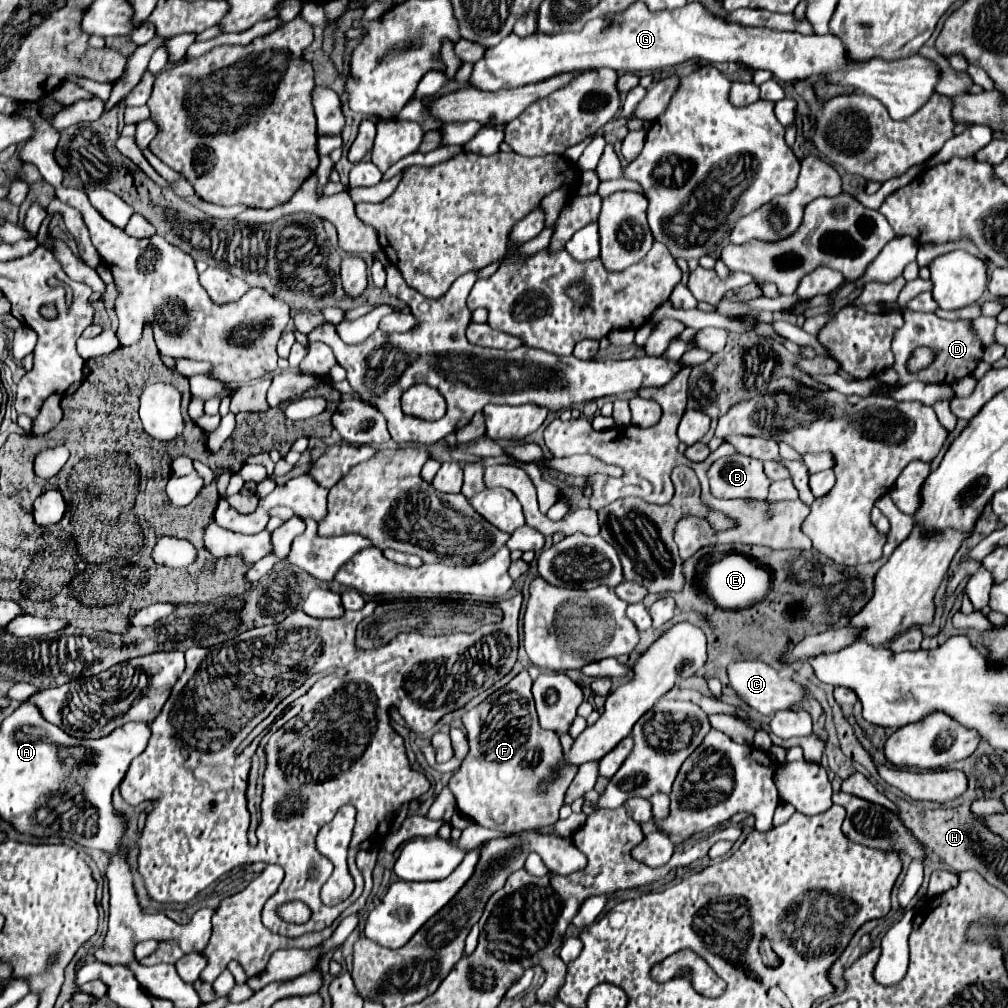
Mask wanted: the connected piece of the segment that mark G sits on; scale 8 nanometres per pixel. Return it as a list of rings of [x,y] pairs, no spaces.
[[[634,2],[624,10],[624,14],[606,16],[606,18],[594,18],[590,20],[580,32],[556,32],[556,34],[544,34],[536,32],[532,36],[520,38],[516,34],[508,34],[498,46],[492,46],[486,50],[484,58],[474,64],[472,80],[470,84],[480,90],[498,92],[500,88],[520,88],[536,82],[544,82],[548,78],[554,78],[564,72],[580,72],[580,70],[598,70],[598,68],[612,68],[616,72],[642,72],[642,70],[658,70],[658,68],[670,68],[684,64],[688,60],[704,60],[708,64],[724,64],[724,62],[736,62],[746,66],[748,70],[770,70],[774,78],[782,82],[796,82],[796,80],[824,80],[834,86],[852,86],[876,100],[880,100],[890,118],[904,120],[912,116],[928,98],[934,94],[934,86],[940,80],[940,74],[934,66],[934,62],[922,58],[922,56],[908,56],[900,60],[882,60],[872,58],[868,62],[854,62],[848,58],[848,52],[840,38],[826,34],[826,36],[802,36],[798,32],[776,32],[770,28],[750,28],[740,26],[736,22],[722,20],[714,14],[710,14],[700,2],[688,2],[680,10],[670,12],[650,12],[644,2]]]

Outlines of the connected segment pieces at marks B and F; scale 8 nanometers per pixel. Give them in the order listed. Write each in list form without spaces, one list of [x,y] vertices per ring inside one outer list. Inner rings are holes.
[[[744,454],[716,460],[708,470],[708,478],[716,498],[766,500],[768,496],[770,480],[764,474],[762,462]]]
[[[526,670],[518,672],[506,686],[492,692],[484,702],[470,708],[462,720],[468,732],[468,754],[456,774],[450,778],[448,788],[452,790],[458,810],[462,816],[470,818],[474,824],[480,824],[490,830],[504,832],[522,832],[536,826],[552,826],[558,822],[558,810],[564,805],[564,796],[571,781],[578,771],[576,766],[561,766],[556,778],[551,778],[552,764],[562,758],[562,746],[556,732],[544,730],[538,724],[536,710],[526,704],[526,696],[530,696],[532,678]]]

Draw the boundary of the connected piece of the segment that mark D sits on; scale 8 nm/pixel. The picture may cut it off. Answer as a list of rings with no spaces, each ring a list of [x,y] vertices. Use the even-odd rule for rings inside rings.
[[[904,312],[904,326],[898,330],[898,336],[894,336],[892,340],[892,352],[894,352],[894,370],[900,376],[902,384],[908,384],[912,380],[920,380],[924,384],[952,384],[960,378],[966,378],[968,374],[974,372],[976,364],[982,360],[982,344],[978,342],[978,338],[974,336],[970,322],[964,320],[956,320],[956,322],[948,322],[938,318],[936,314],[926,314],[926,312]],[[918,346],[926,346],[936,350],[936,362],[932,366],[924,368],[924,374],[914,374],[906,368],[908,358],[912,356],[912,352]]]

